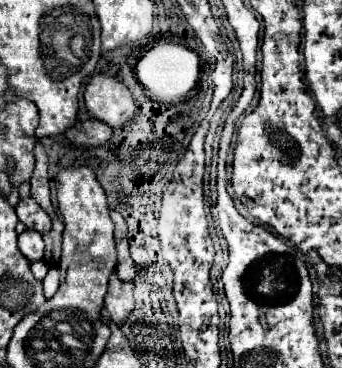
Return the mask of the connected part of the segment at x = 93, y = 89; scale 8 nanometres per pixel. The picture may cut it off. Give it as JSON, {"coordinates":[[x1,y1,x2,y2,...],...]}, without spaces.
{"coordinates":[[103,74,91,76,83,98,89,116,111,128,127,124,137,110,131,92,115,78]]}

